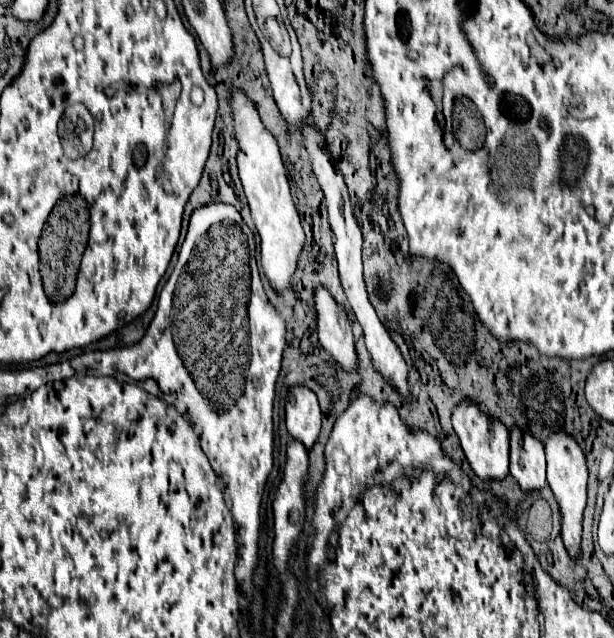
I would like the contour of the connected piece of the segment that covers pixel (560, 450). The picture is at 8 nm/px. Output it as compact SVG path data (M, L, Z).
M557 430L557 434L549 434L545 440L545 456L547 456L547 484L551 486L563 514L563 532L561 538L573 558L581 554L581 516L587 502L587 462L579 444L565 434L565 430Z

